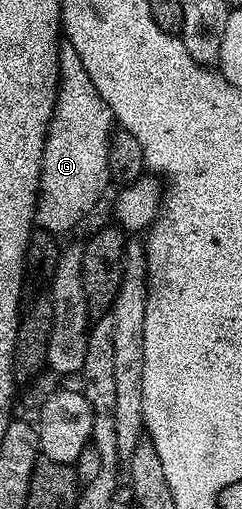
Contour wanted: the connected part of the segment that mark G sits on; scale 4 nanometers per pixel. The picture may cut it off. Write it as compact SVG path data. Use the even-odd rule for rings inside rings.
M67 40L60 43L61 78L57 99L45 137L41 161L41 189L37 195L36 225L54 236L73 230L93 209L111 186L109 140L115 119L107 100L99 96L79 52Z

